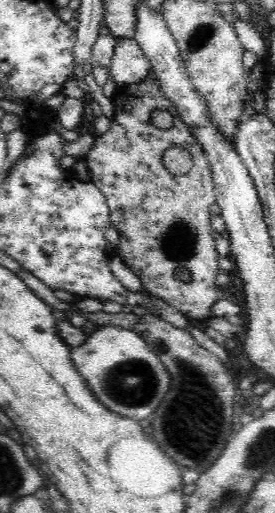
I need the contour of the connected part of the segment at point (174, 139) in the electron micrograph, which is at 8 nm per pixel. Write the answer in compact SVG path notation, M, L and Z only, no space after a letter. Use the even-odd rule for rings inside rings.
M152 68L147 78L139 82L139 84L129 84L125 87L117 86L111 99L114 103L114 115L111 118L110 128L105 133L95 136L92 149L83 158L86 160L86 166L90 172L89 180L104 194L106 203L108 204L111 219L110 226L117 229L119 232L120 239L117 244L117 253L121 256L126 265L130 265L130 269L134 274L140 278L143 288L147 293L163 299L163 301L169 303L173 308L182 312L188 319L196 318L197 320L209 320L214 317L211 315L211 306L213 306L217 300L227 298L228 289L221 289L217 286L217 274L219 274L221 270L217 266L219 264L219 252L215 247L216 240L212 236L214 230L211 226L212 215L209 211L211 210L211 206L216 202L216 194L214 191L215 183L212 181L212 172L206 153L203 152L200 142L194 135L194 132L192 132L187 124L182 121L175 105L173 105L167 97L163 96L163 93L161 93L159 81L155 78L155 73L152 71ZM154 110L168 110L173 116L173 126L166 130L155 127L151 123L151 112ZM171 146L181 146L185 148L185 150L189 151L193 157L193 168L191 168L187 174L183 174L183 176L173 176L173 174L167 172L165 166L163 166L163 152L165 152L167 148L171 148Z

